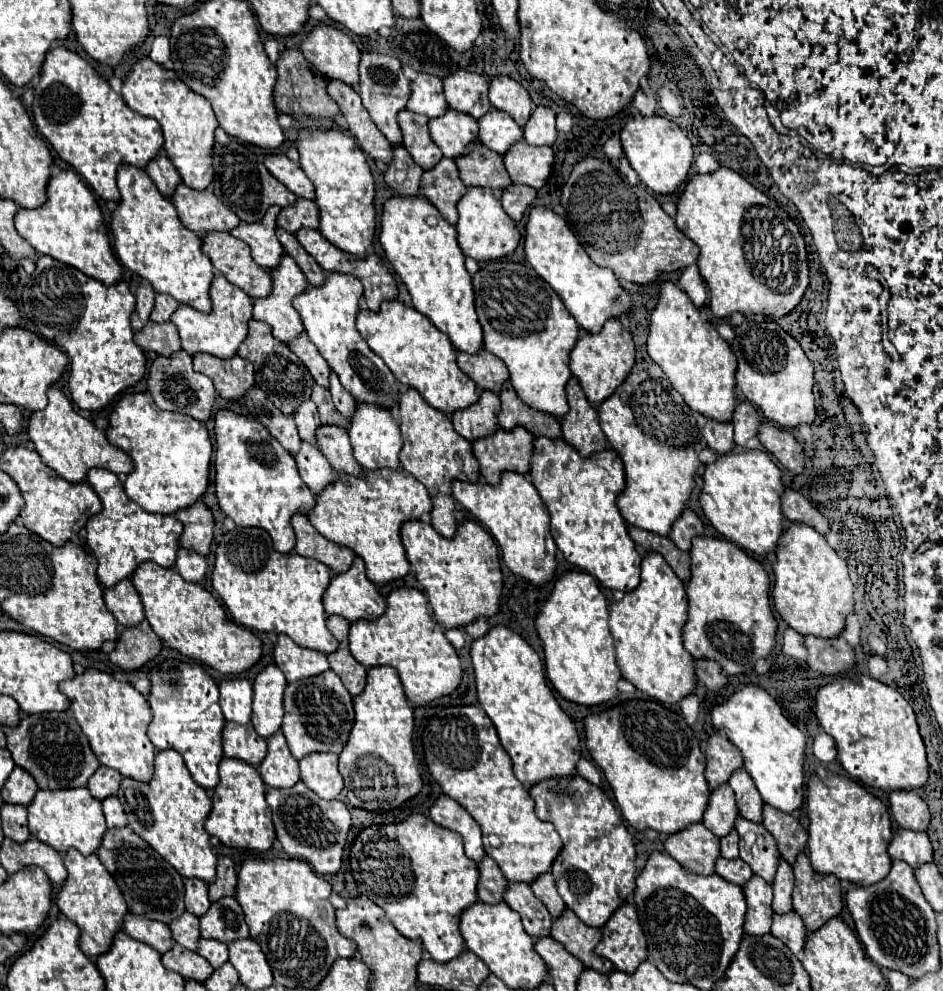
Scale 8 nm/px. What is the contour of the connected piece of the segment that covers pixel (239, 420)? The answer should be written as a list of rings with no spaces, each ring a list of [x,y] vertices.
[[[219,410],[215,416],[215,488],[221,510],[239,528],[263,528],[273,538],[273,548],[281,554],[291,554],[295,548],[295,532],[291,526],[293,514],[307,514],[315,506],[311,490],[301,480],[293,456],[259,424],[255,418],[245,418],[231,410]]]

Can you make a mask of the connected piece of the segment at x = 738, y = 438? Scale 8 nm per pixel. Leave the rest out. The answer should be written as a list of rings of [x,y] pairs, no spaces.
[[[739,402],[733,416],[733,426],[735,426],[735,444],[739,450],[743,450],[747,448],[747,442],[757,436],[761,426],[761,416],[749,402]]]

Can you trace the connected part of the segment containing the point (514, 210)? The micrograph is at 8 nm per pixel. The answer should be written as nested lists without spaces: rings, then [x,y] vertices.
[[[509,186],[509,190],[505,190],[505,194],[501,196],[501,204],[505,208],[505,212],[515,220],[519,222],[523,218],[523,214],[527,212],[527,208],[533,204],[537,196],[537,190],[529,188],[529,186]]]

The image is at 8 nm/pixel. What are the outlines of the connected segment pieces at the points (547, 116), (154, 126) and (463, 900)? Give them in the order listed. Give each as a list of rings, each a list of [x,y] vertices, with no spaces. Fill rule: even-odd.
[[[537,106],[525,126],[525,140],[531,146],[553,146],[557,140],[555,112],[549,108]]]
[[[53,48],[35,90],[33,118],[41,136],[53,146],[61,160],[71,164],[87,186],[103,200],[119,202],[117,170],[121,164],[145,168],[163,148],[161,126],[147,116],[127,108],[121,94],[113,92],[89,62],[67,48]]]
[[[413,814],[401,824],[365,828],[351,848],[349,862],[359,892],[365,894],[369,900],[373,900],[377,906],[381,906],[389,916],[389,920],[393,922],[393,926],[405,938],[411,940],[419,938],[423,942],[423,948],[431,954],[435,962],[449,962],[465,950],[465,942],[459,932],[459,922],[463,910],[467,910],[477,902],[479,868],[471,858],[465,856],[459,834],[441,830],[441,826],[431,822],[427,816]]]

